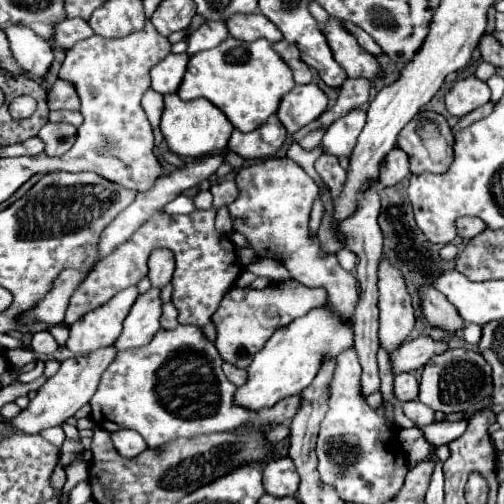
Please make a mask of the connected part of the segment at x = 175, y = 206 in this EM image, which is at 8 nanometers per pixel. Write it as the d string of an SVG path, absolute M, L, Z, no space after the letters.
M179 194L173 202L169 202L164 208L167 214L189 214L189 212L193 212L193 210L195 210L193 198L189 198L187 194Z

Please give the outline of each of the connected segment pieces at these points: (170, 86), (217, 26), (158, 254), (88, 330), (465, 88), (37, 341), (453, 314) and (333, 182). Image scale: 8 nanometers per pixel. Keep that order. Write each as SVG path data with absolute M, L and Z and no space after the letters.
M169 54L165 56L157 66L153 66L151 70L151 88L161 92L161 94L169 94L169 92L177 92L185 68L187 68L189 56L187 54Z
M205 22L203 26L199 26L195 32L189 34L187 42L189 42L189 48L187 48L187 54L197 54L201 50L209 50L209 48L215 48L219 46L225 38L229 36L227 32L227 26L225 22Z
M155 250L149 256L147 278L149 278L151 286L157 286L157 288L167 286L171 282L173 270L175 270L175 260L173 260L173 254L169 250Z
M125 288L115 294L107 304L85 314L69 330L67 348L73 354L89 354L101 346L111 346L121 334L123 320L127 318L131 306L135 304L139 292L137 288Z
M469 76L453 84L453 88L445 96L445 106L451 116L461 118L473 112L475 108L487 104L489 96L491 96L489 86L475 76Z
M41 332L41 334L33 334L33 340L31 340L31 348L33 348L33 352L55 352L57 348L59 348L59 344L55 341L55 338L51 336L51 334L45 334L45 332Z
M433 286L421 288L421 308L431 326L441 326L443 330L453 330L461 334L465 328L463 318L457 314L455 306Z
M321 154L321 158L315 162L315 170L321 176L321 180L329 186L331 196L337 198L337 194L341 194L341 186L345 186L345 170L339 166L337 158L329 156L329 154Z

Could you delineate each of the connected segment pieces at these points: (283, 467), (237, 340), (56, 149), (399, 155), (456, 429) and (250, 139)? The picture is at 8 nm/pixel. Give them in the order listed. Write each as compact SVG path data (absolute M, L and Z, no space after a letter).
M289 458L269 460L263 468L263 488L271 496L293 496L299 488L299 474Z
M279 282L271 284L263 290L251 290L251 288L231 288L225 298L221 300L221 306L213 314L211 322L217 330L215 346L225 362L231 362L237 368L247 368L253 356L265 346L265 342L271 338L271 334L289 322L293 322L297 316L305 316L311 308L323 306L327 302L327 294L321 288L309 288L303 284Z
M47 122L41 130L39 130L39 138L45 142L45 152L51 154L53 158L63 156L67 150L71 150L71 146L75 144L75 134L77 128L71 124L51 124Z
M393 148L381 164L381 174L379 174L379 184L389 188L399 184L403 178L409 176L409 160L407 154L399 148Z
M447 420L445 422L433 422L433 424L423 428L425 438L433 446L449 444L449 442L457 440L465 430L467 430L467 420L459 420L459 422L447 422Z
M271 116L269 122L273 122L275 126L281 128L281 136L277 138L277 142L275 142L273 146L267 144L267 142L261 138L261 132L259 132L259 130L253 130L253 132L239 132L239 130L235 130L235 132L231 134L231 138L229 138L229 146L227 146L227 148L229 148L231 152L235 152L235 154L239 154L239 156L243 156L243 158L251 158L251 160L271 158L271 156L277 152L279 144L285 140L287 132L285 132L283 124L277 120L277 116Z

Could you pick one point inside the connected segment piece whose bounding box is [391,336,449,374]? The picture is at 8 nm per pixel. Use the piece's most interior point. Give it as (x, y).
(409, 356)

